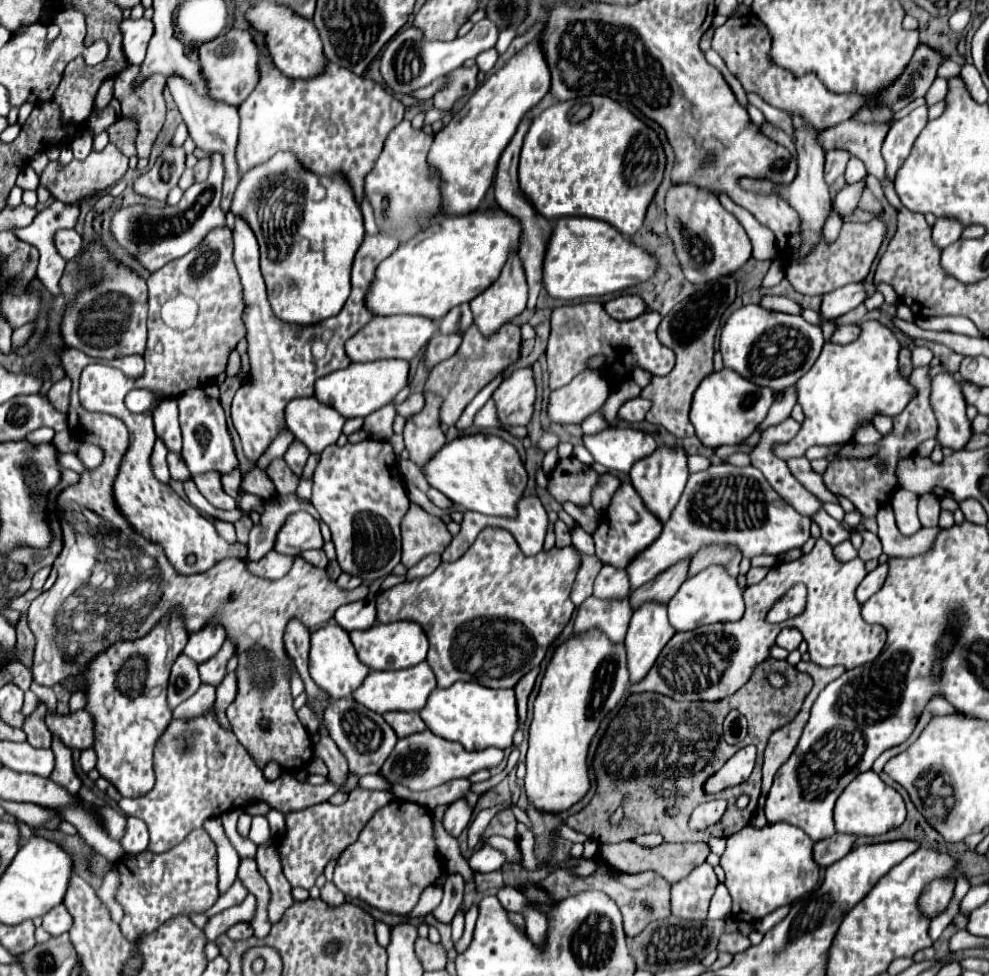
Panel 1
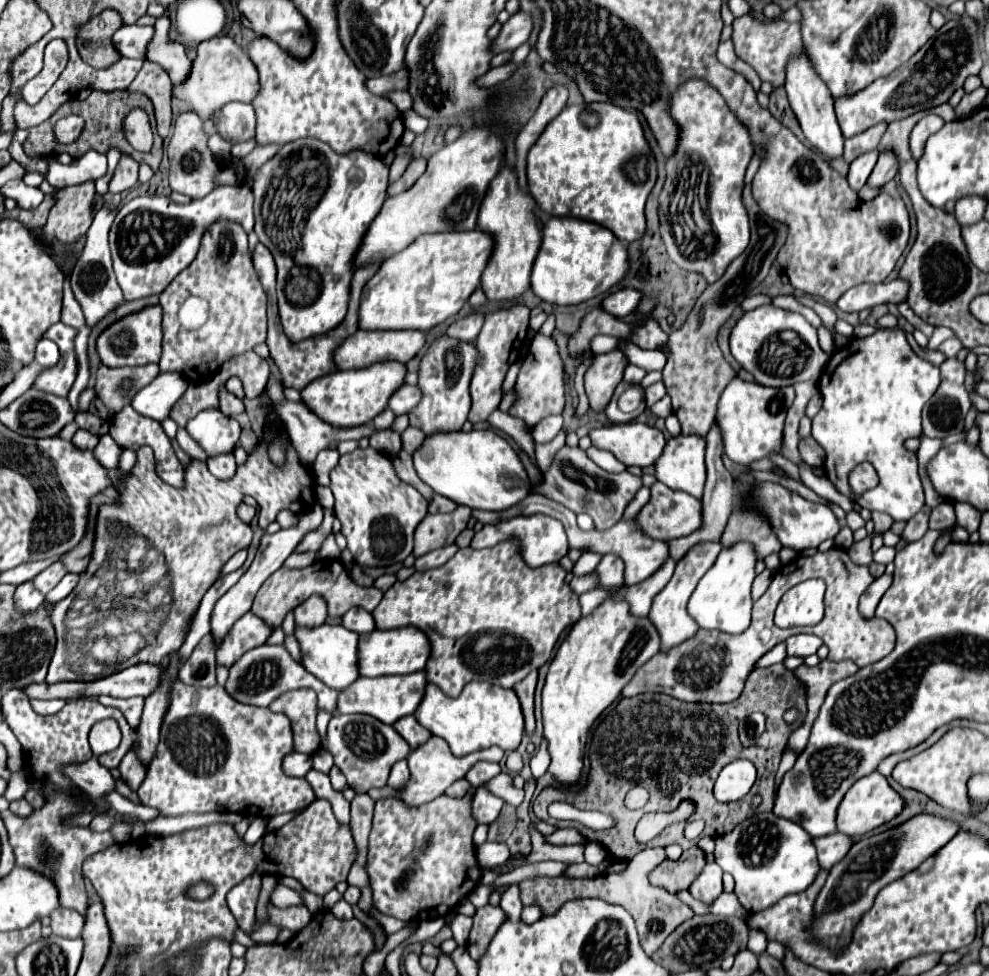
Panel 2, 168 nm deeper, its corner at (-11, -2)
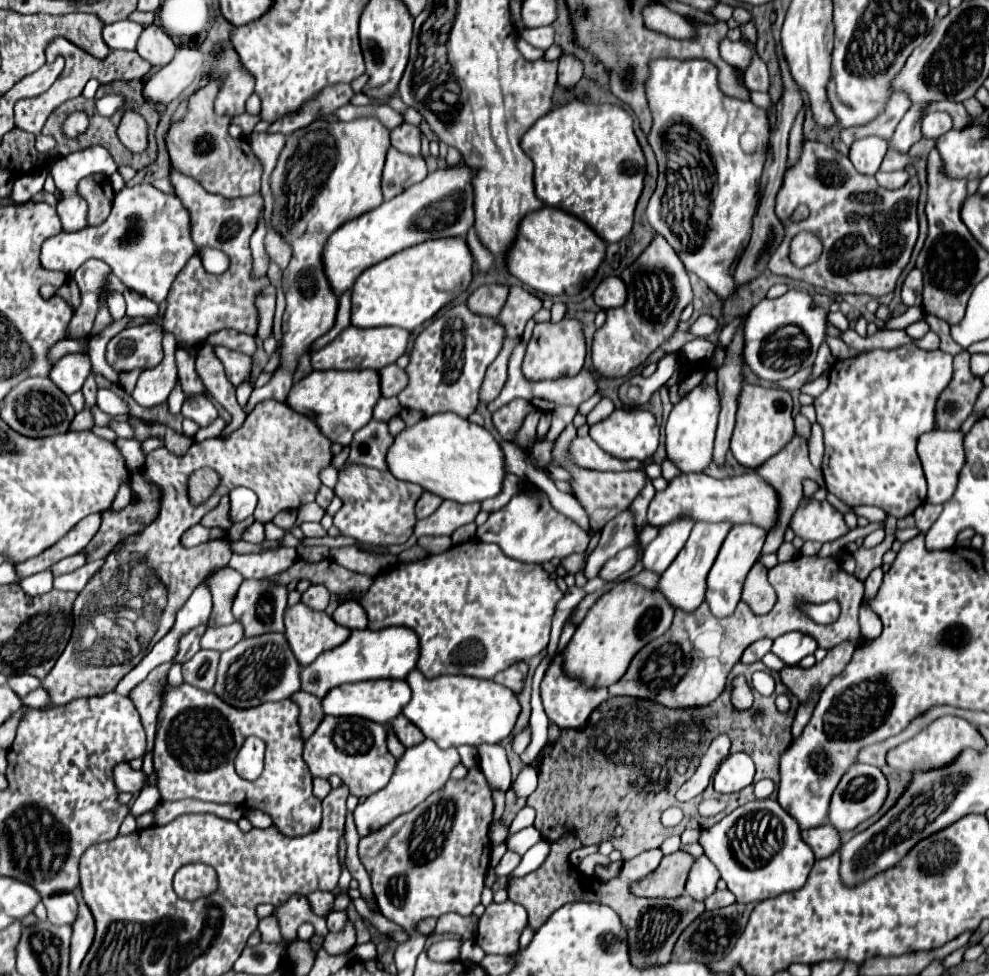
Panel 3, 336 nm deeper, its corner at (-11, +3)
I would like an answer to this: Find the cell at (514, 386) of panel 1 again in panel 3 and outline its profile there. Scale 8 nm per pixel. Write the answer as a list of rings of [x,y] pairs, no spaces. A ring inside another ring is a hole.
[[[564,318],[556,324],[542,322],[536,324],[534,334],[528,342],[526,356],[522,362],[522,372],[530,380],[552,380],[562,376],[576,376],[584,366],[584,358],[586,358],[586,342],[578,320]]]

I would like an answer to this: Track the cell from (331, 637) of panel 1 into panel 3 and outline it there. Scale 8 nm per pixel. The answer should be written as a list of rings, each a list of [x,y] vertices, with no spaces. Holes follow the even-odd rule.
[[[302,602],[284,614],[286,640],[302,666],[310,666],[322,652],[344,644],[350,630],[334,622],[326,612],[314,612]]]

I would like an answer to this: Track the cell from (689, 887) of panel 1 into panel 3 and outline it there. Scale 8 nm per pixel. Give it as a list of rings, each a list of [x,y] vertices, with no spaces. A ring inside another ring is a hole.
[[[700,856],[696,858],[688,882],[686,882],[686,892],[694,898],[694,900],[706,900],[714,890],[716,884],[720,880],[720,872],[716,870],[716,866],[712,866],[712,860],[708,856]]]

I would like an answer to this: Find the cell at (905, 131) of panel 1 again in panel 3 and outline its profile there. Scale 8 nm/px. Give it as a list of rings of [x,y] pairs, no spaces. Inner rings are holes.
[[[930,112],[922,118],[922,136],[936,140],[952,128],[952,118],[946,112]]]

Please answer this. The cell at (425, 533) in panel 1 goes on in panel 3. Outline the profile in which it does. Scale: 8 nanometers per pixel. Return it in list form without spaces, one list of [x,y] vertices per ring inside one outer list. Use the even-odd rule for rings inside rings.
[[[444,500],[442,506],[428,518],[418,520],[414,534],[420,536],[450,536],[456,528],[474,522],[480,512],[480,504],[460,504],[452,500]]]

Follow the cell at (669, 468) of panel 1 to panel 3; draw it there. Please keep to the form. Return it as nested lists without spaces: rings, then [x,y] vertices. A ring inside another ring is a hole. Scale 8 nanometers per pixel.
[[[696,386],[688,396],[684,396],[670,412],[666,422],[666,458],[682,472],[704,472],[712,462],[712,442],[718,422],[720,402],[718,392],[712,386]]]

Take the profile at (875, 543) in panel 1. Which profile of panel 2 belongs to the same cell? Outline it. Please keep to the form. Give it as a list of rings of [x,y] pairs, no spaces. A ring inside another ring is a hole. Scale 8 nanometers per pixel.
[[[882,547],[882,549],[878,549],[878,551],[874,553],[874,562],[888,565],[888,563],[894,561],[895,555],[896,549],[892,549],[892,547]]]

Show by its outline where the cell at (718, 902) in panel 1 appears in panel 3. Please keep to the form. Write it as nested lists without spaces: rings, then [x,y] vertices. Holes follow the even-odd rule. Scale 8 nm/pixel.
[[[716,890],[712,896],[708,896],[704,900],[706,904],[706,910],[716,910],[716,908],[724,908],[728,904],[734,904],[736,898],[732,898],[732,892],[730,890]]]

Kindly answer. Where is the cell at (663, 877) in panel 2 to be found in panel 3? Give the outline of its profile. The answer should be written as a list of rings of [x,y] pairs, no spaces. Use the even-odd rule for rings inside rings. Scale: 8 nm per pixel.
[[[684,850],[664,856],[660,866],[652,874],[648,874],[646,878],[642,878],[632,886],[632,892],[636,896],[678,898],[684,892],[684,884],[692,864],[694,864],[694,858]]]

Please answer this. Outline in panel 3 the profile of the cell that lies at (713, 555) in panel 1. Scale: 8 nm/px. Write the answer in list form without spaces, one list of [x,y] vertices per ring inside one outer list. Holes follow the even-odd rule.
[[[794,438],[784,450],[780,450],[776,456],[772,456],[768,462],[764,462],[760,468],[756,468],[756,474],[760,474],[770,486],[774,486],[776,494],[778,494],[778,520],[776,524],[772,526],[772,530],[768,530],[768,536],[766,536],[766,544],[764,544],[764,552],[776,552],[778,546],[784,542],[784,532],[788,528],[788,522],[792,518],[792,512],[796,510],[800,498],[804,496],[802,494],[802,480],[804,478],[812,478],[816,480],[820,486],[824,484],[824,476],[818,468],[812,466],[810,458],[808,458],[808,444],[802,440],[802,438]]]

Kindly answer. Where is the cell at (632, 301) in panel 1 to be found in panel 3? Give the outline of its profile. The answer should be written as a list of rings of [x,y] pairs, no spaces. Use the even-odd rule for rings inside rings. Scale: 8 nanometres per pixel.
[[[606,278],[604,282],[600,282],[600,286],[594,292],[594,302],[608,310],[608,308],[620,308],[626,302],[626,286],[622,282],[622,278]]]

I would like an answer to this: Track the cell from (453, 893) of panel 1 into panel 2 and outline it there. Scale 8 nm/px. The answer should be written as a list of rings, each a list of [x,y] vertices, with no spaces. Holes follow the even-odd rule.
[[[456,915],[450,923],[450,929],[454,933],[454,939],[458,945],[466,945],[466,939],[468,939],[468,933],[472,929],[472,919],[466,917],[466,915]]]

